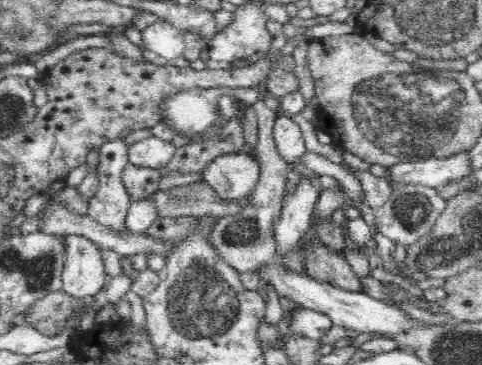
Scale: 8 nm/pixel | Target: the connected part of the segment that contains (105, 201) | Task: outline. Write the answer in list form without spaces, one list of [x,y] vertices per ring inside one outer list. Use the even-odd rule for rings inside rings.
[[[125,140],[105,141],[99,147],[99,165],[97,175],[99,176],[99,191],[89,200],[88,216],[91,219],[121,232],[129,232],[125,225],[125,218],[128,214],[131,196],[122,180],[122,174],[129,163],[128,147],[130,145]]]

